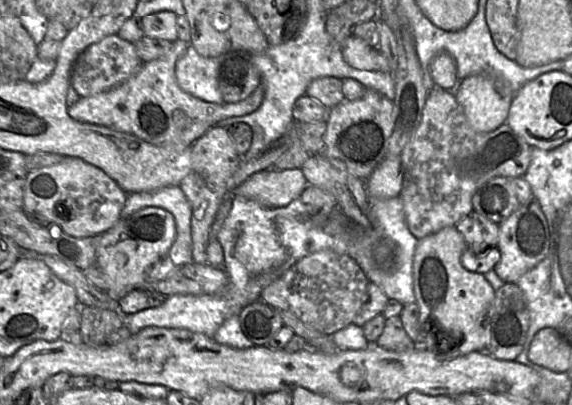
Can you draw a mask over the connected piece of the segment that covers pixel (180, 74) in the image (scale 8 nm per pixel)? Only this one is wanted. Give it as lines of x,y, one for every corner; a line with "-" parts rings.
188,44
186,51
176,62
176,78
180,88
203,101
224,103
218,86
219,57
221,55
217,57
203,57
191,44

